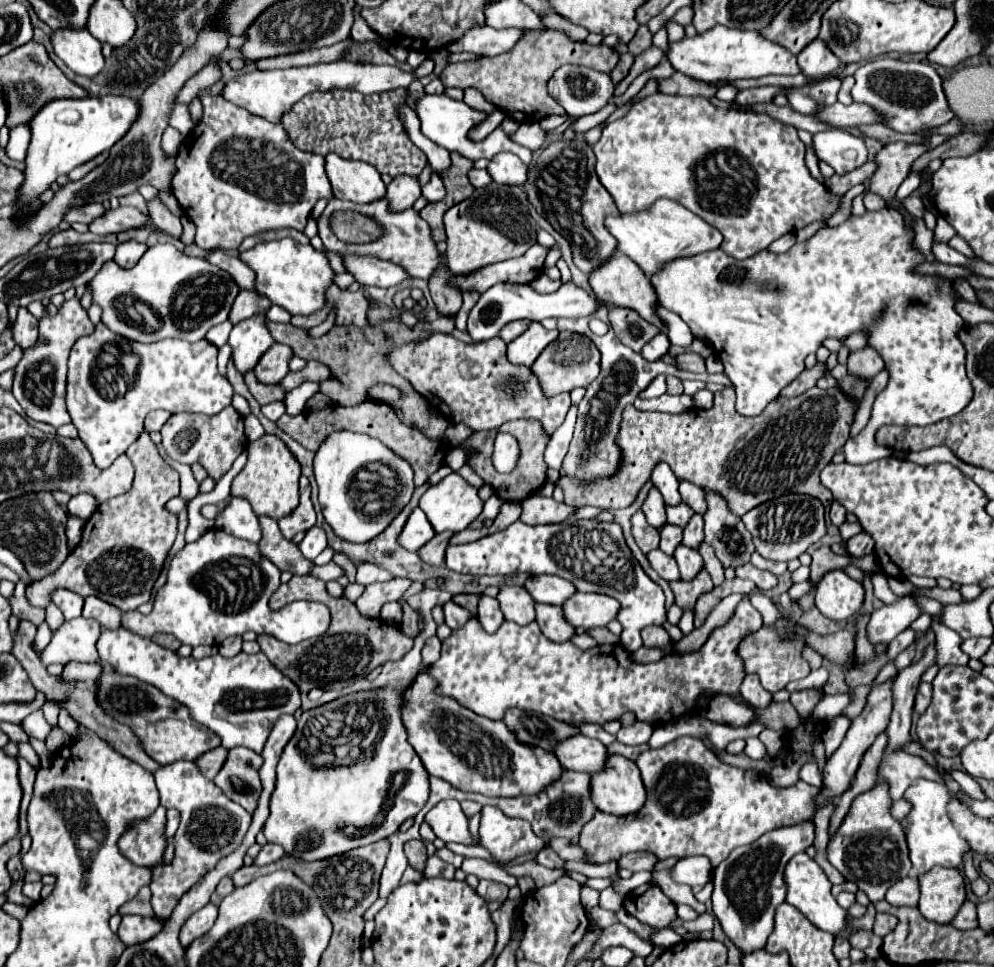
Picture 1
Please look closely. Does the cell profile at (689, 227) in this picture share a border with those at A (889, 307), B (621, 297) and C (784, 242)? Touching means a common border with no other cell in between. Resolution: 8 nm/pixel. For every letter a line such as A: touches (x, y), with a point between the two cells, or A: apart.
A: touches (682, 257)
B: touches (633, 261)
C: apart

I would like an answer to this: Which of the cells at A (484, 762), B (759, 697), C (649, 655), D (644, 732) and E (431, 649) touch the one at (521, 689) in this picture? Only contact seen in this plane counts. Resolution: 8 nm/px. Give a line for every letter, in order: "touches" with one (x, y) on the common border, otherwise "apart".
A: touches (455, 699)
B: touches (740, 684)
C: touches (644, 663)
D: touches (646, 721)
E: touches (438, 658)

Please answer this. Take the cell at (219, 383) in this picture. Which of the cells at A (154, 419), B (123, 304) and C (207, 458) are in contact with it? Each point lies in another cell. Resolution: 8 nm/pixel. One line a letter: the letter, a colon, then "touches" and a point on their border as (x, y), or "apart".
A: touches (154, 410)
B: touches (167, 338)
C: touches (202, 413)

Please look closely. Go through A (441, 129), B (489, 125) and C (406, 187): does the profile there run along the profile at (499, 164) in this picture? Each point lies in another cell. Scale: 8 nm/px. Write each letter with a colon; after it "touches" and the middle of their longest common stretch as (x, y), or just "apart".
A: touches (512, 153)
B: apart
C: apart

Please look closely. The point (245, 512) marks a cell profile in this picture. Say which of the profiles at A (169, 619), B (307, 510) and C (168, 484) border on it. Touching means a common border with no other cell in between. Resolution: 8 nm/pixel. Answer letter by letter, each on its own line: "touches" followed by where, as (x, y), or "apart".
A: touches (235, 535)
B: apart
C: apart

